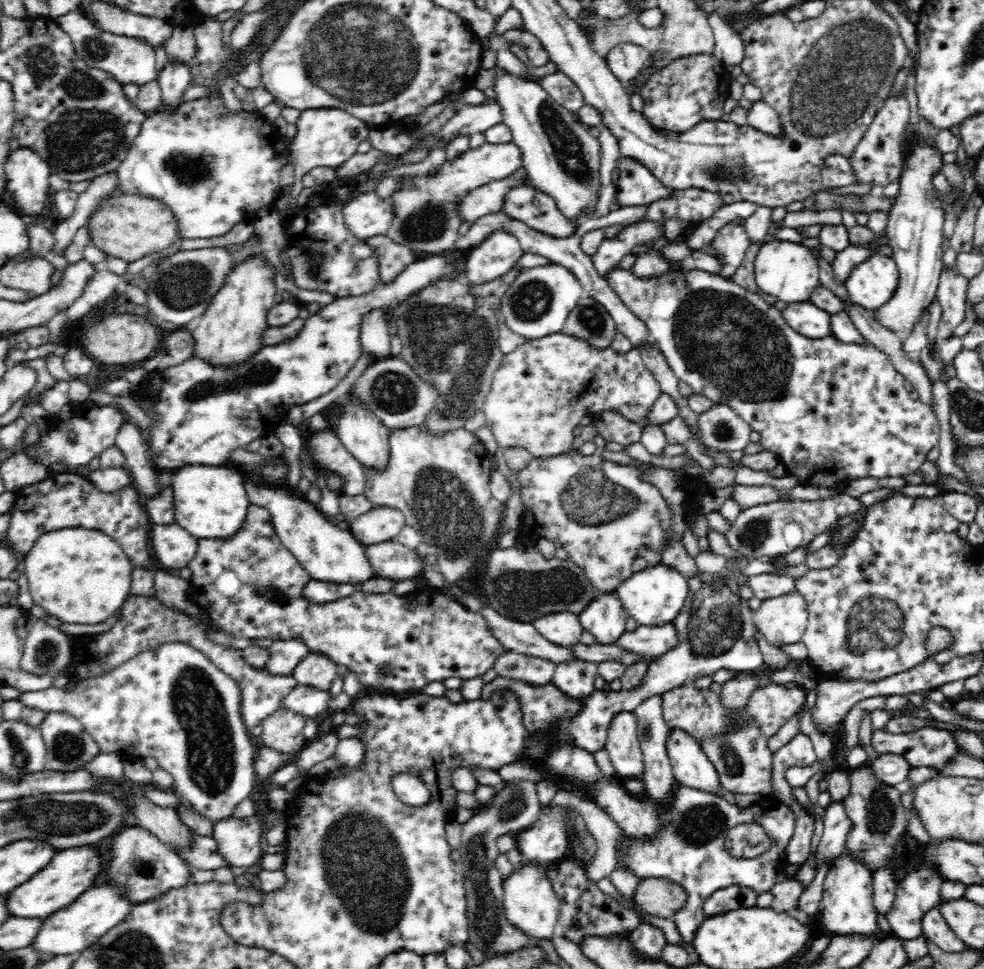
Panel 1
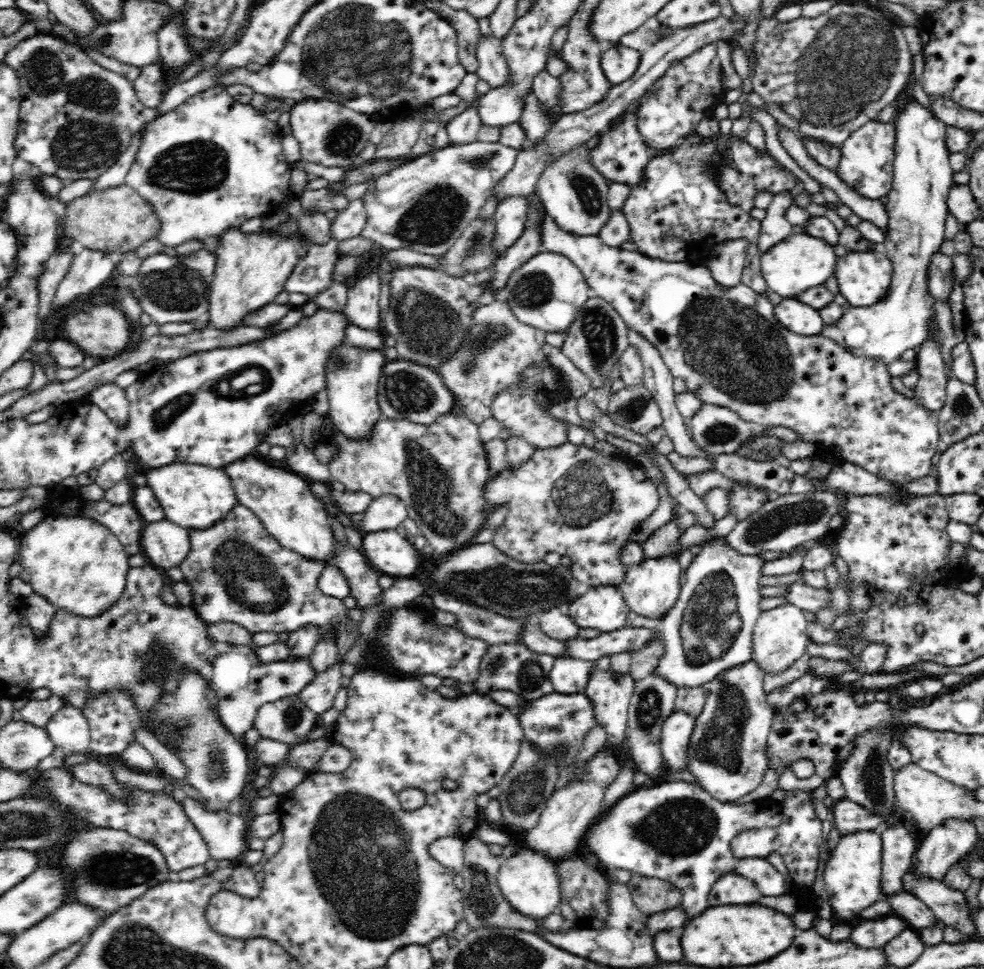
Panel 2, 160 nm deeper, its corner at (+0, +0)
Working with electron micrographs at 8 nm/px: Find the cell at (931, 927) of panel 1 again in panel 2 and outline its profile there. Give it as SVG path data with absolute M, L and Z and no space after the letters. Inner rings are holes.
M900 891L900 894L880 894L880 899L888 903L891 914L904 918L914 930L926 928L934 922L934 913L918 897Z

